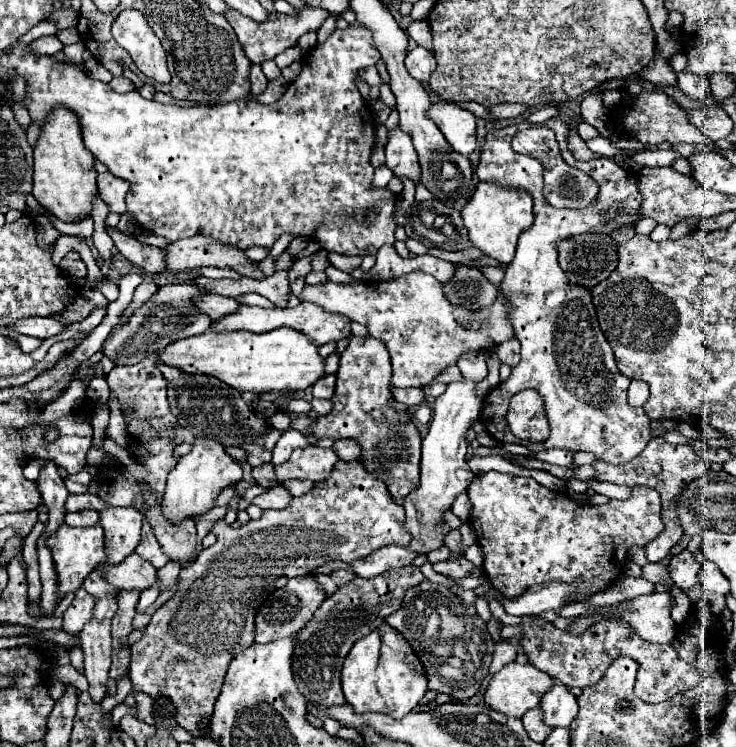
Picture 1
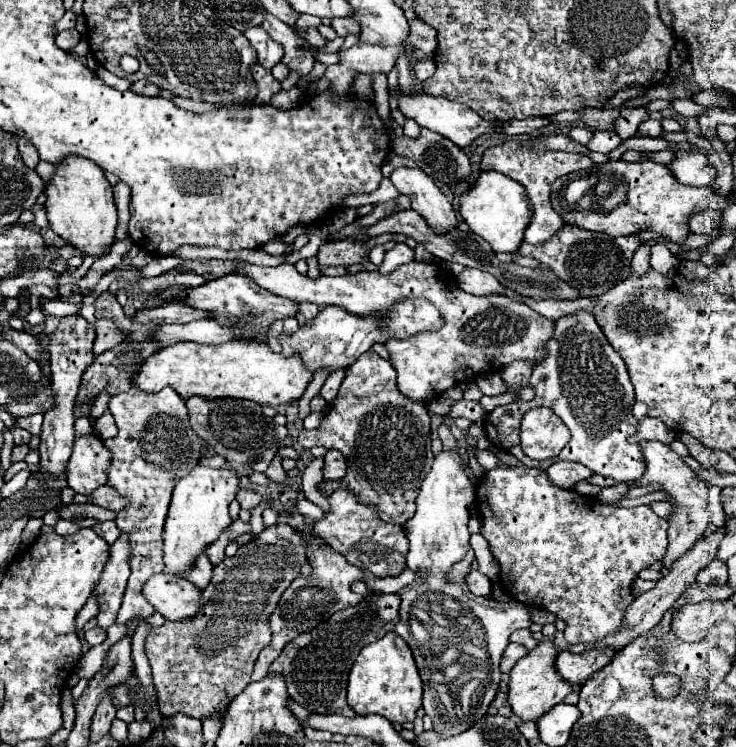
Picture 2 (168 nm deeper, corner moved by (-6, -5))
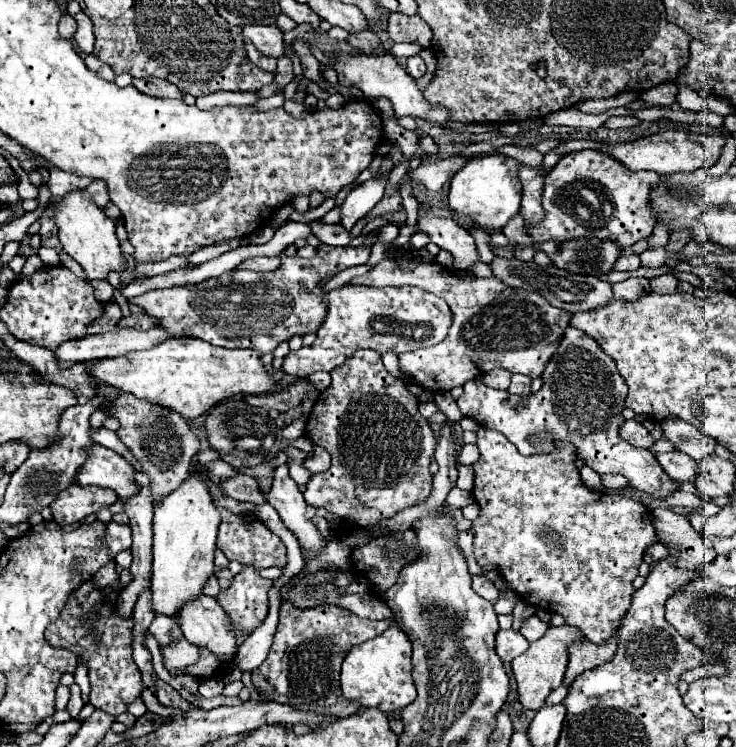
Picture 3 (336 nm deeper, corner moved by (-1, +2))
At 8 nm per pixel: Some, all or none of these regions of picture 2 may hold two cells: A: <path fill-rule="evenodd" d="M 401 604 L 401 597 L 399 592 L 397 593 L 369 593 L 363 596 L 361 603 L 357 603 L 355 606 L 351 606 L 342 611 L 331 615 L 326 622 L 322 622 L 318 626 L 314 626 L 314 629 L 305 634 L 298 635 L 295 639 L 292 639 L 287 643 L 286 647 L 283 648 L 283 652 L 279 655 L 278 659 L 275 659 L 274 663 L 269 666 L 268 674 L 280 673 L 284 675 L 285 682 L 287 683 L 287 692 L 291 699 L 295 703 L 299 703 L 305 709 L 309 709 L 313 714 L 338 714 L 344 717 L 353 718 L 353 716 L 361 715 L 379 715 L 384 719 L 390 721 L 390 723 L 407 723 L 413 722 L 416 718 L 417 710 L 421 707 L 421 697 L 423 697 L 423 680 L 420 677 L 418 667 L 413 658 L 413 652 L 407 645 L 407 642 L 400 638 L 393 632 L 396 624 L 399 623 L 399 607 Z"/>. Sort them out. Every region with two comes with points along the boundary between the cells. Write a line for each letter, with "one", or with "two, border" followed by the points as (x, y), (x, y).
A: two, border (392, 631), (367, 644), (356, 655), (350, 666), (345, 695), (348, 705), (355, 714)

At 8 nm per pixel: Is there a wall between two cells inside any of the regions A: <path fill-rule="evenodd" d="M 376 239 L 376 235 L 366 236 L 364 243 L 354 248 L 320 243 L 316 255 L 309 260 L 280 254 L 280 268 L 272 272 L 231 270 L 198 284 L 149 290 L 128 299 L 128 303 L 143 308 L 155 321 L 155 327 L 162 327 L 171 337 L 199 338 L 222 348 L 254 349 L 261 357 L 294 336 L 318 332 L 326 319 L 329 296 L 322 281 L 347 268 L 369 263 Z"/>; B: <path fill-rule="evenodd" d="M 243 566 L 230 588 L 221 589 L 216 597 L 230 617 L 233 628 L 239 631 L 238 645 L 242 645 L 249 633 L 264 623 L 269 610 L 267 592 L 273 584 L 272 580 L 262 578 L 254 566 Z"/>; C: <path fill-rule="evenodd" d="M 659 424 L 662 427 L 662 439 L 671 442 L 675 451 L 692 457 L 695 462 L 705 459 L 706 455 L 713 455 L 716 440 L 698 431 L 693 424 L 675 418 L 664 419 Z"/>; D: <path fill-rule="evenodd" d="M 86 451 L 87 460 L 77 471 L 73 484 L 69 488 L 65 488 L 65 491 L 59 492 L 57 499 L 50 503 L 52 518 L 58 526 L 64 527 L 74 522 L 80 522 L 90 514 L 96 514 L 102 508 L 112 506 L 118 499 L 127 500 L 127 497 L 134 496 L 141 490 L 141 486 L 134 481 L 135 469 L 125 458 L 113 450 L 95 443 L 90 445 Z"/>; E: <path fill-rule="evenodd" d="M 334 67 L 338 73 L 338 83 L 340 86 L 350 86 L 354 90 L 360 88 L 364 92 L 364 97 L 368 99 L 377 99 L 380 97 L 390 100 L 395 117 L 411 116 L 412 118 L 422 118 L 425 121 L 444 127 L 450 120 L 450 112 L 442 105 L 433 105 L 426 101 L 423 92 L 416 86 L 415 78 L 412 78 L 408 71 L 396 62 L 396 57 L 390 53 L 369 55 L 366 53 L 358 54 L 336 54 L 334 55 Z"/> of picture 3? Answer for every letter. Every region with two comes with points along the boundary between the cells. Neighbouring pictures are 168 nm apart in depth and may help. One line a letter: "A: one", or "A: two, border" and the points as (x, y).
A: one
B: one
C: one
D: two, border (75, 479), (83, 486), (92, 484), (111, 489), (119, 498)
E: one

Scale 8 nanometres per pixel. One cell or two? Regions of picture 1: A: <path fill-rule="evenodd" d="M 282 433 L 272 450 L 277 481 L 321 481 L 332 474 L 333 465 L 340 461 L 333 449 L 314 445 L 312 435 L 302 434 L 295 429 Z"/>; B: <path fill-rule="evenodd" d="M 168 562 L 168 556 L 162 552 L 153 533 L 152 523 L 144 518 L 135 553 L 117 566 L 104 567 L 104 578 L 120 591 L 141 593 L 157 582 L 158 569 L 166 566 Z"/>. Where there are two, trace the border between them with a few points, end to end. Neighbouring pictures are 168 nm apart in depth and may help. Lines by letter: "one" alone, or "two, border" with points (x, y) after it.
A: two, border (312, 444), (296, 448), (285, 461), (275, 464)
B: two, border (135, 553), (150, 562), (157, 569)

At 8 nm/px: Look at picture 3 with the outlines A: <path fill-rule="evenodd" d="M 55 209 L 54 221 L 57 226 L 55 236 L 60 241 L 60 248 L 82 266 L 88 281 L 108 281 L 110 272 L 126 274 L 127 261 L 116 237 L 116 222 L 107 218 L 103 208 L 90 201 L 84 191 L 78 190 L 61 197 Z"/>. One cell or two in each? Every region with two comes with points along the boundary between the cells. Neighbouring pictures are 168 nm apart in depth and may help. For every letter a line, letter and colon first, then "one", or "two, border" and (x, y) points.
A: one

